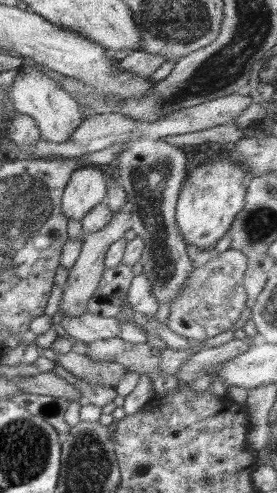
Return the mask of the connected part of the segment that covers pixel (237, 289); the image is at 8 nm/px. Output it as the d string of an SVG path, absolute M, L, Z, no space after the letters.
M230 248L221 253L213 252L211 260L205 266L196 266L189 274L177 298L170 304L166 325L177 336L195 342L203 342L207 338L230 331L246 308L248 296L243 286L246 269L247 260L241 250Z

